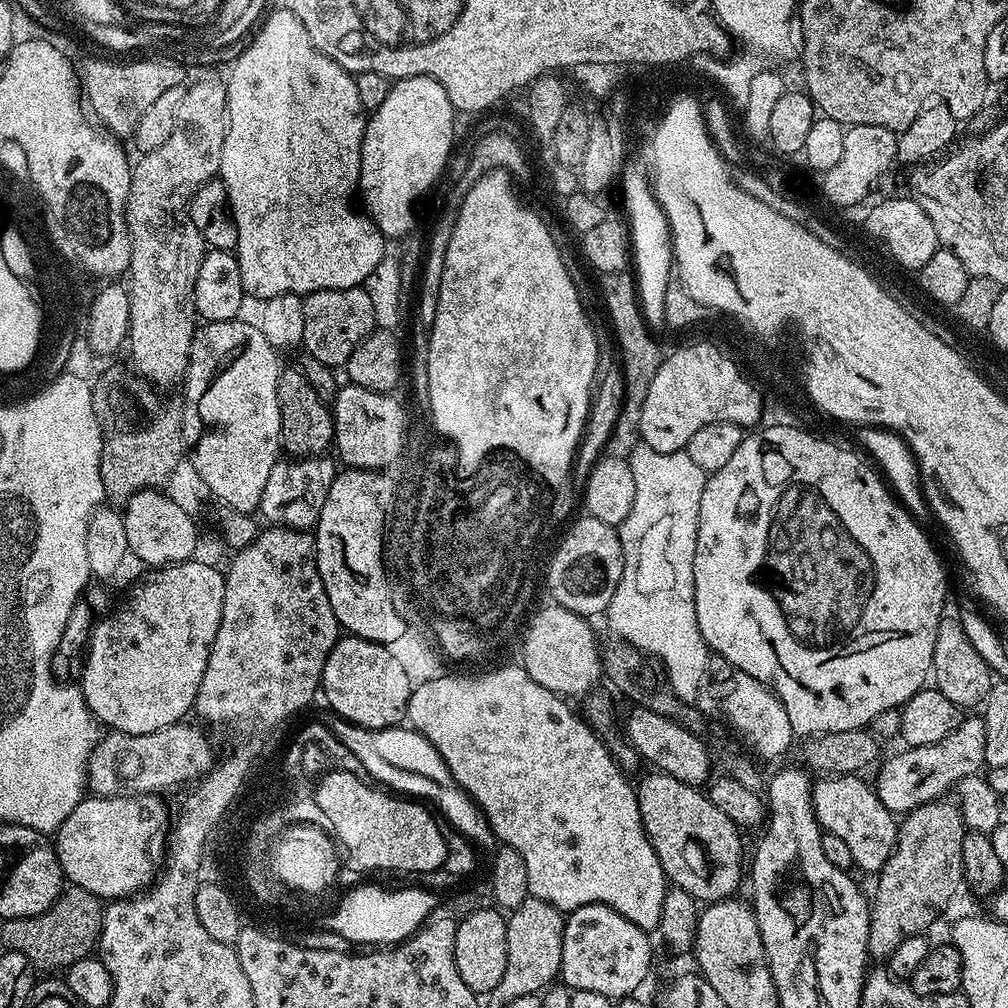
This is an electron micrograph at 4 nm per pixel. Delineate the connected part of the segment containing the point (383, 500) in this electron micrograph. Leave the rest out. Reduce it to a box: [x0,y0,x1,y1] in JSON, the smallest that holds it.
[314,467,406,646]

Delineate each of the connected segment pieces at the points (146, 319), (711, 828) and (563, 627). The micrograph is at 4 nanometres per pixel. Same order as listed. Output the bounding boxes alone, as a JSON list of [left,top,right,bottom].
[[126,80,228,386],[635,770,746,902],[524,608,602,697]]

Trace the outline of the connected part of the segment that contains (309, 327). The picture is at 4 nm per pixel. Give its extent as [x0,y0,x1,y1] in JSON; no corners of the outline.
[303,287,376,370]

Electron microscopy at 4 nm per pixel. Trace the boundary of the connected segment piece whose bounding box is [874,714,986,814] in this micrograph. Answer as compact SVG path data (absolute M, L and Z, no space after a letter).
M976 714L965 715L960 725L950 730L942 742L917 748L905 747L904 752L879 765L880 773L874 779L874 787L882 806L894 814L907 814L923 804L939 801L947 788L955 789L960 780L977 775L985 767L986 726L979 715L972 715Z

